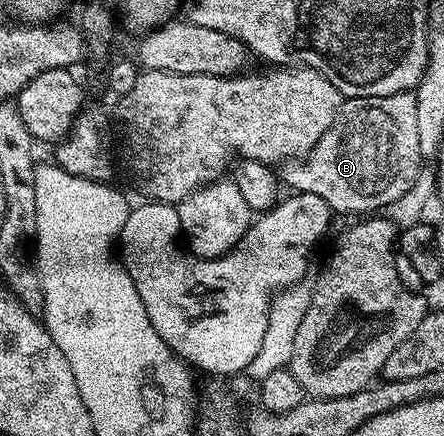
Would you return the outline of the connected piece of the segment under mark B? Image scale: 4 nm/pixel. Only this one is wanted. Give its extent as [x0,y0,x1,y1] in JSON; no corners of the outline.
[283,92,421,216]

